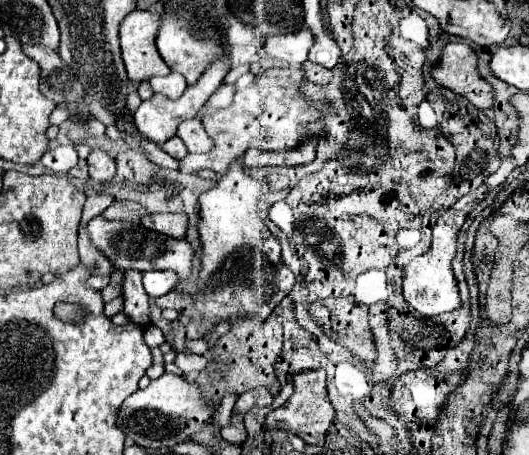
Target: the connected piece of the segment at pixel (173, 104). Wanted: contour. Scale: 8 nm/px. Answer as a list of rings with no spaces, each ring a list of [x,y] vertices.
[[[222,56],[222,58],[216,60],[212,66],[208,66],[208,70],[200,76],[200,80],[198,80],[194,86],[188,86],[186,92],[184,92],[178,100],[168,100],[168,98],[162,96],[162,94],[154,94],[150,100],[142,102],[140,108],[138,108],[136,114],[134,114],[134,124],[136,124],[138,132],[140,132],[144,138],[148,138],[148,140],[156,142],[158,146],[162,146],[166,140],[170,140],[170,138],[176,134],[176,128],[178,128],[180,122],[190,120],[190,118],[194,118],[194,116],[200,112],[200,108],[206,104],[206,100],[208,100],[208,98],[216,92],[216,88],[222,84],[226,72],[228,72],[226,56]]]

